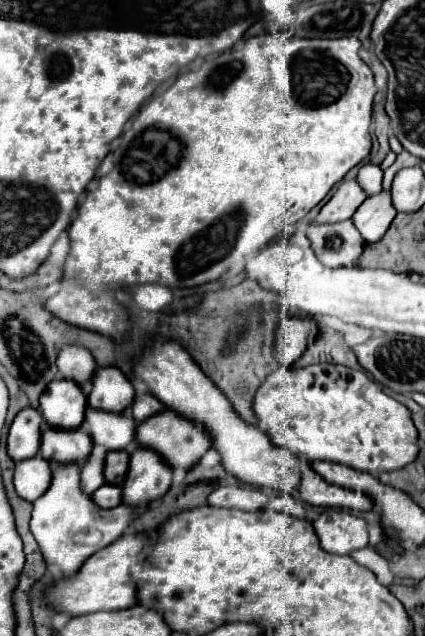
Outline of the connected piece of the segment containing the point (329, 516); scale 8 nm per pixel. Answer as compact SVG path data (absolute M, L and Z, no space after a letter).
M325 509L317 521L313 521L315 533L321 541L321 547L329 553L347 555L353 549L367 547L367 521L349 511Z

